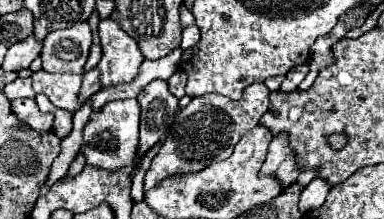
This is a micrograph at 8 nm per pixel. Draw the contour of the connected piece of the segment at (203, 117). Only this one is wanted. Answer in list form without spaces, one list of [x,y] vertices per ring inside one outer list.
[[[264,83],[248,85],[238,101],[232,101],[222,95],[202,95],[192,99],[184,109],[180,109],[174,117],[170,133],[162,143],[160,151],[150,163],[150,169],[144,177],[144,189],[152,189],[162,179],[176,173],[194,173],[210,163],[222,161],[230,157],[236,141],[248,133],[252,127],[260,123],[260,117],[268,111],[268,87]]]

